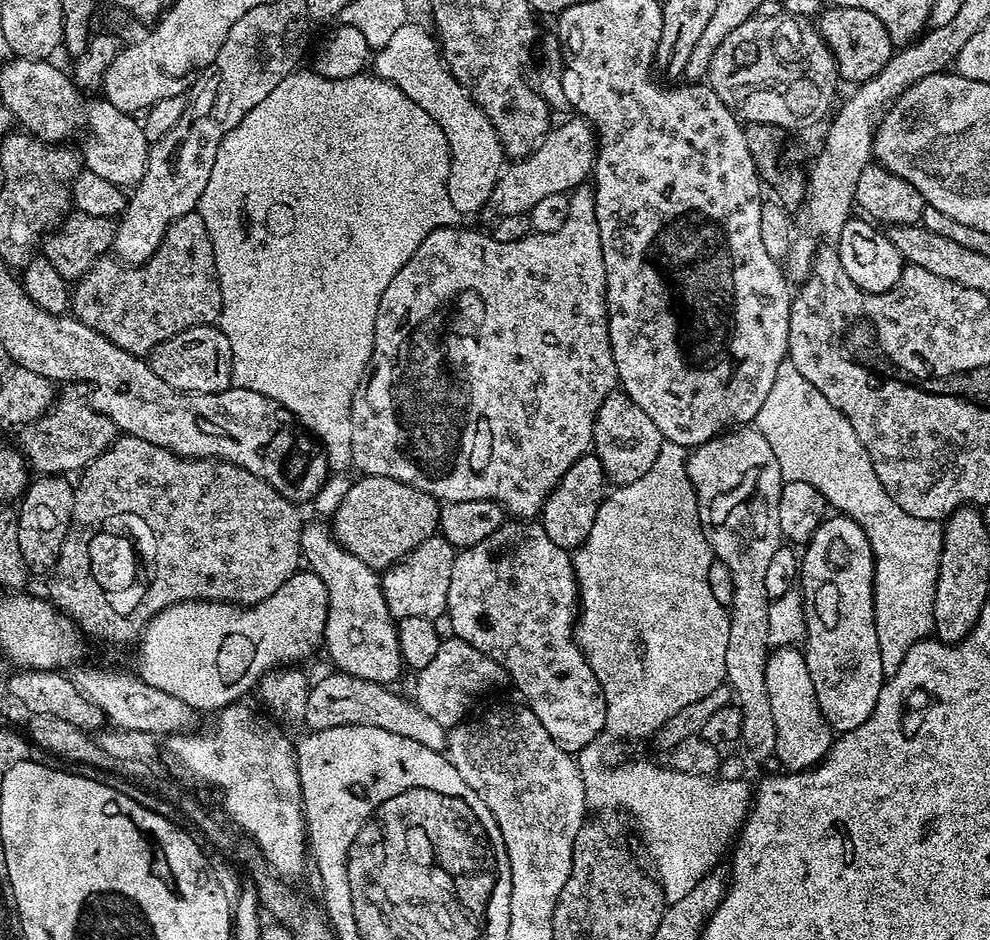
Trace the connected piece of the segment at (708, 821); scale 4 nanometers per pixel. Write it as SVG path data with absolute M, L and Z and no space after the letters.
M595 747L579 753L578 763L584 779L584 803L605 804L608 808L625 808L636 819L640 827L640 836L644 839L644 848L656 867L655 879L664 892L665 901L671 902L690 894L702 877L717 867L716 859L729 847L730 841L737 835L741 824L748 817L748 810L754 800L754 792L748 788L747 779L726 780L711 776L691 776L682 774L670 766L664 768L652 760L628 760L617 768L603 768Z

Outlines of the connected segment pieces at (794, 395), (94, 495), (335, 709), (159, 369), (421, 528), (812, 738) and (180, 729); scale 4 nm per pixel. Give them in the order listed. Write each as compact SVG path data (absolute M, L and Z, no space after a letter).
M785 359L778 366L778 378L774 386L770 386L770 394L766 394L766 402L762 402L762 410L758 410L754 427L763 434L774 454L778 458L780 473L787 482L810 482L828 499L829 505L839 515L848 516L862 530L866 530L866 538L870 538L872 553L876 555L876 579L872 587L874 594L874 622L878 630L878 650L882 654L882 670L885 677L895 674L904 659L910 654L911 648L919 640L927 640L933 635L934 629L934 594L938 582L938 570L944 545L944 529L941 521L914 518L914 514L906 514L890 494L878 482L878 474L874 474L874 466L870 454L862 446L858 434L854 434L854 426L841 412L802 374L798 374L794 362Z
M120 434L104 453L98 454L82 469L78 477L80 481L77 479L74 484L72 525L68 528L66 542L62 544L56 565L50 569L52 581L48 584L47 595L57 608L71 616L89 637L92 635L100 640L113 640L116 644L139 641L144 629L148 627L149 620L153 620L162 610L187 600L217 600L220 604L241 606L257 604L273 596L278 586L285 584L301 567L300 532L305 521L300 520L299 510L288 501L291 499L285 493L274 490L274 486L258 478L258 474L242 470L242 466L225 460L193 460L187 456L179 456L168 448L154 446L154 442Z
M332 670L329 676L324 676L320 681L313 683L308 689L306 698L306 714L303 723L311 731L321 732L330 730L334 726L378 726L378 730L390 730L390 734L402 734L402 738L410 738L414 742L422 742L426 750L444 752L448 747L449 729L443 728L426 710L419 708L411 699L399 696L396 692L391 692L391 687L376 682L366 682L366 678L351 676L339 670Z
M203 324L187 328L150 353L154 374L183 392L221 392L233 387L230 338L218 326Z
M361 475L356 479L360 480L349 483L342 502L330 517L337 544L354 554L354 558L362 558L362 562L374 570L391 569L411 557L422 542L437 535L441 501L394 478Z
M799 647L778 648L769 655L766 666L766 690L770 694L770 711L774 714L774 726L778 726L775 759L781 760L785 764L783 767L790 772L806 772L810 768L815 768L832 749L834 733L824 723L824 715L814 694L812 671L808 669L805 653Z
M77 667L70 676L74 686L78 686L78 690L82 690L88 700L104 711L111 725L117 724L114 726L124 732L149 732L151 736L167 738L189 731L196 716L198 717L197 709L186 706L182 698L174 698L174 694L166 694L166 690L150 686L137 675L126 676L98 668L79 668Z

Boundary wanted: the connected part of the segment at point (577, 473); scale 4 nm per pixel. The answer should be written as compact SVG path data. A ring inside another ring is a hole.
M594 454L578 458L578 462L574 462L574 466L566 470L558 486L546 498L544 510L538 517L539 523L544 525L546 534L554 541L554 546L575 550L584 545L606 495L604 484L606 485L604 467Z

